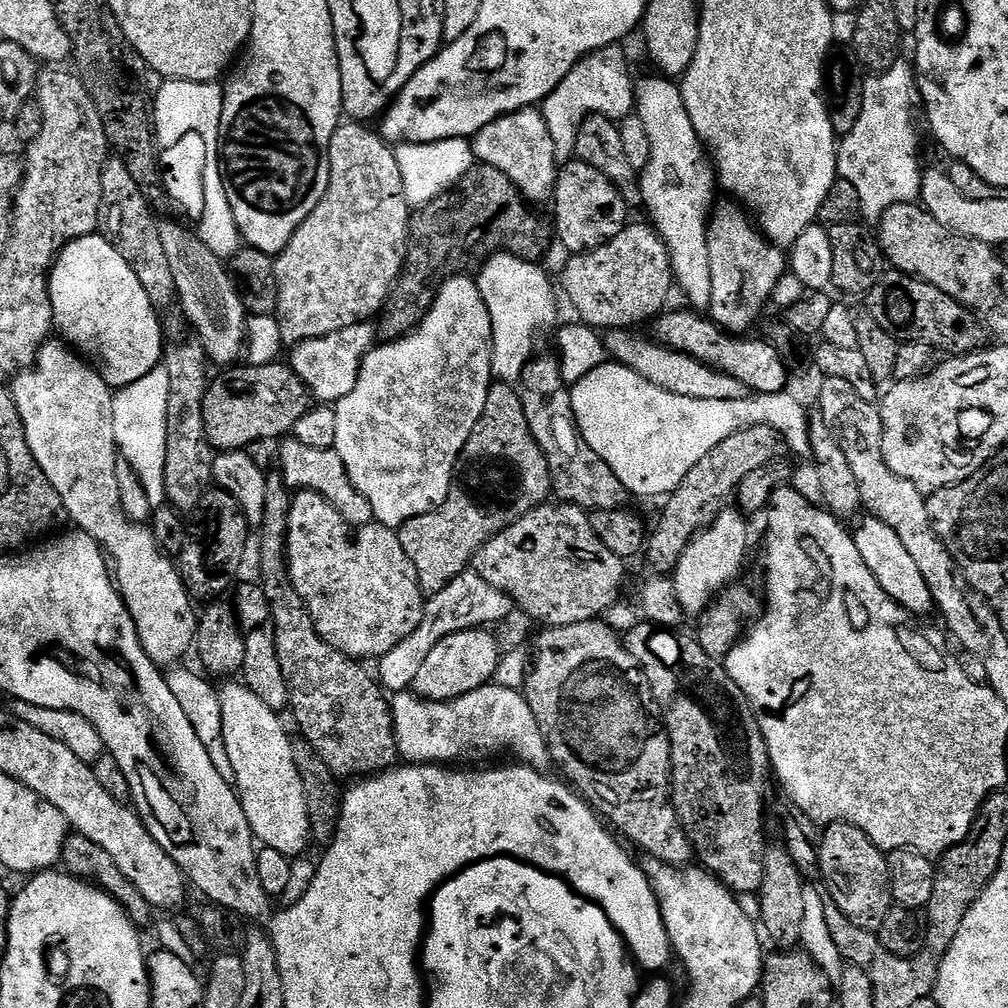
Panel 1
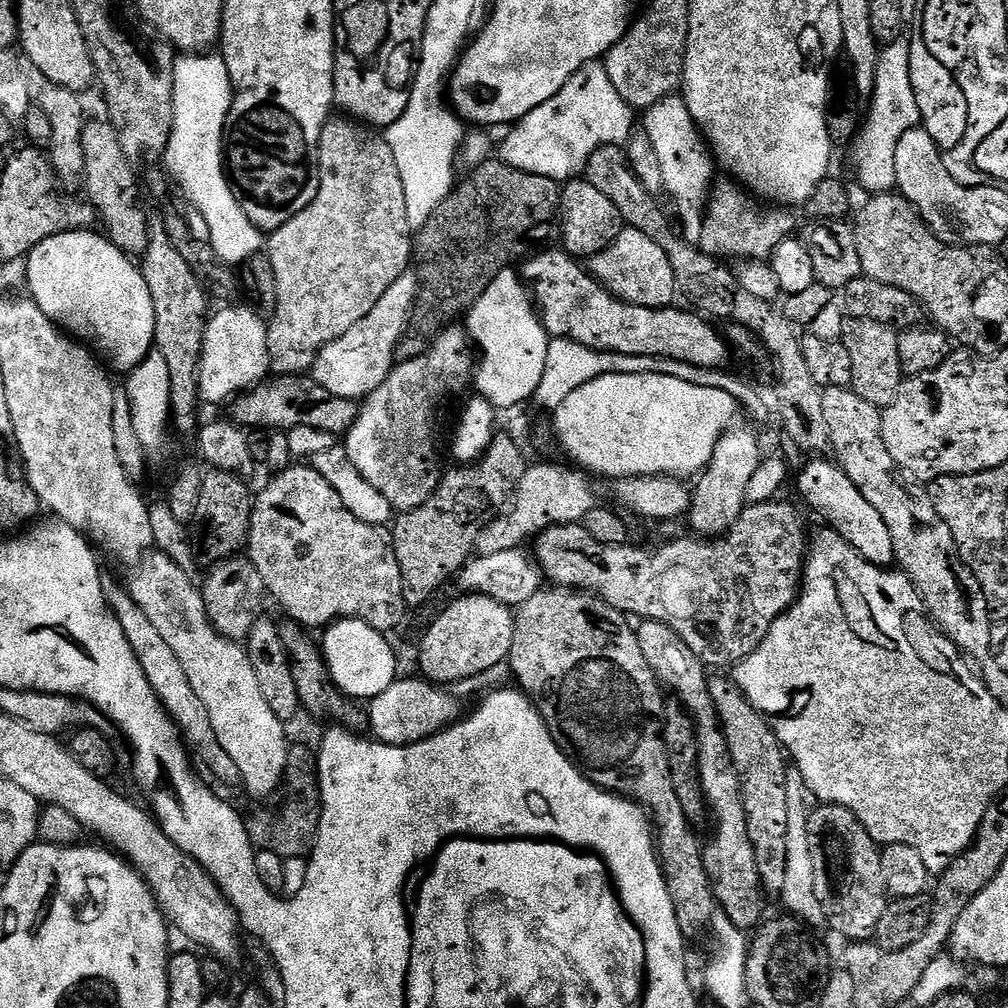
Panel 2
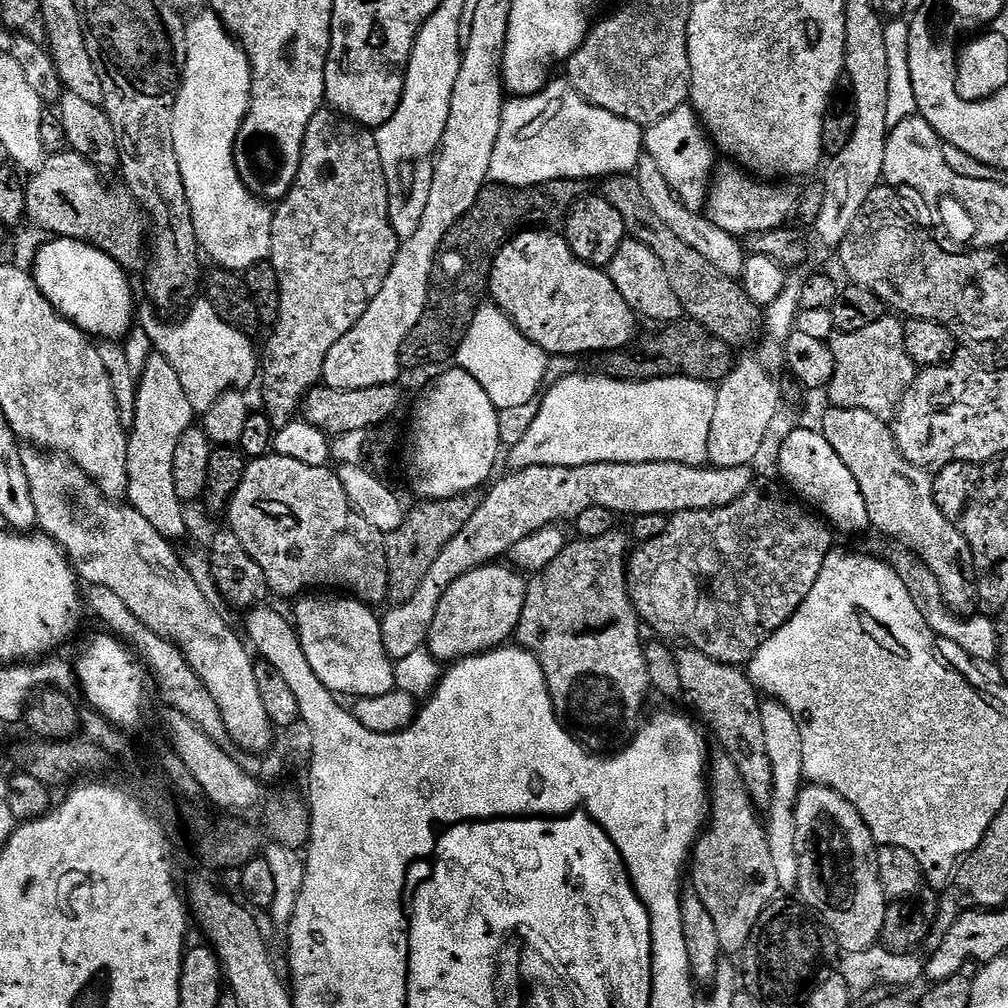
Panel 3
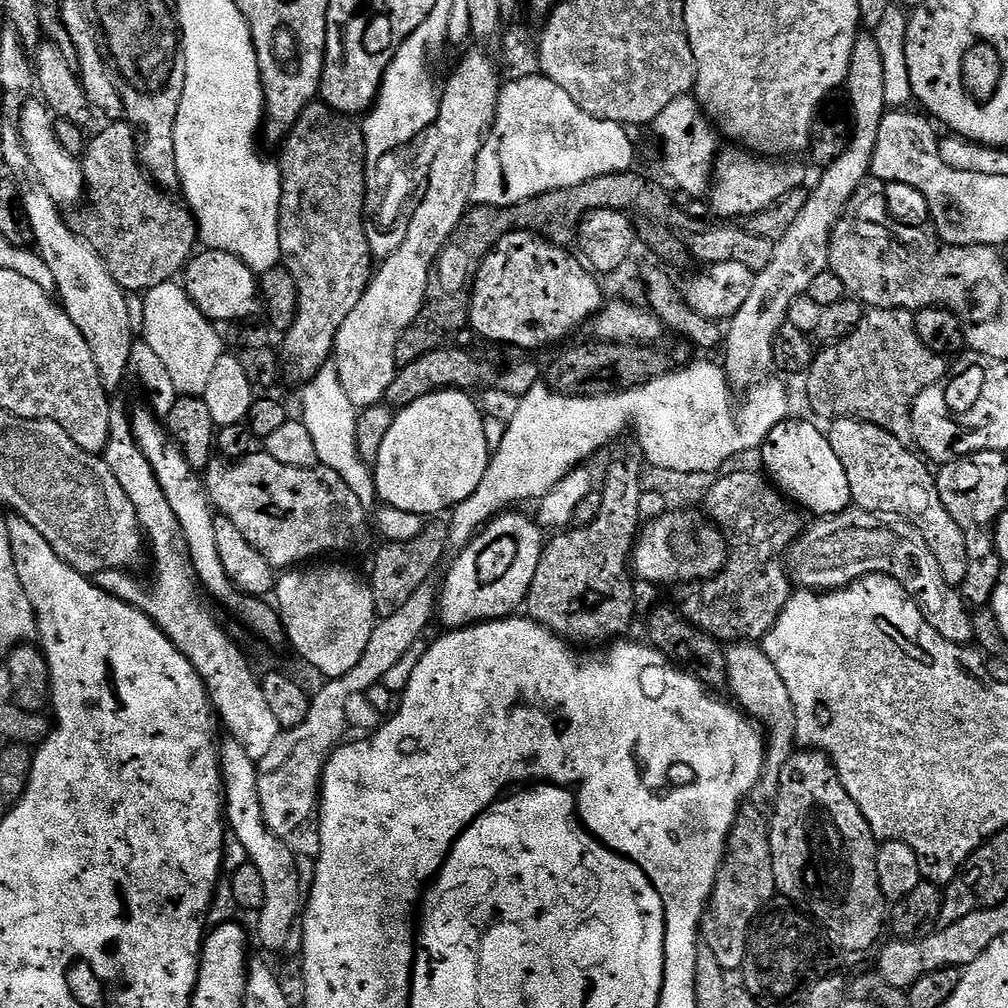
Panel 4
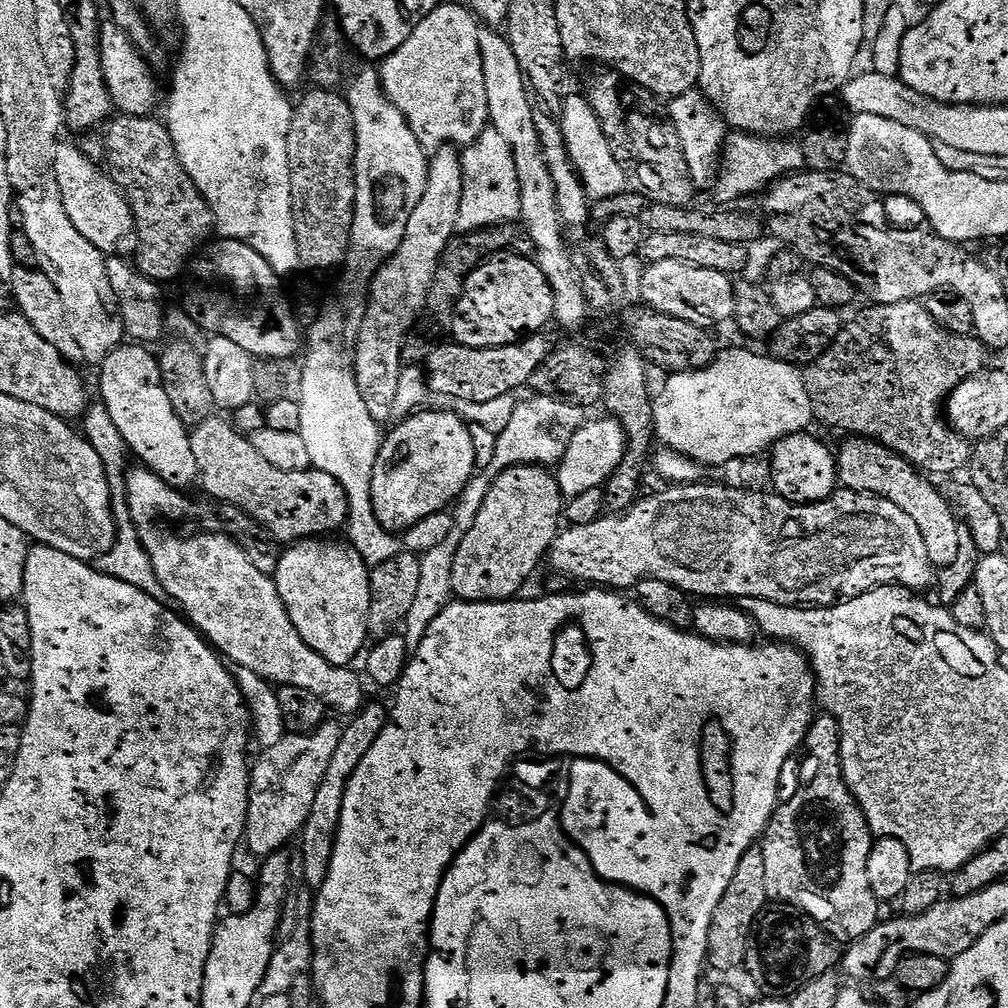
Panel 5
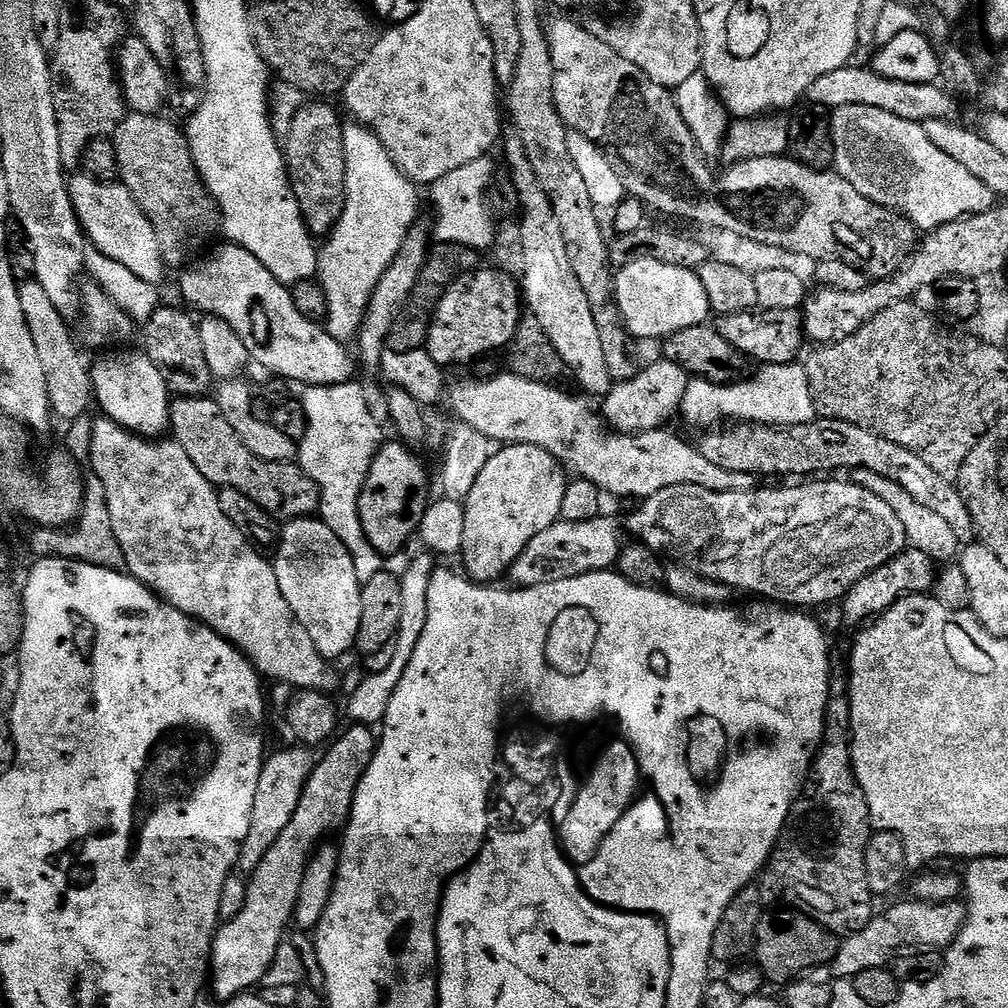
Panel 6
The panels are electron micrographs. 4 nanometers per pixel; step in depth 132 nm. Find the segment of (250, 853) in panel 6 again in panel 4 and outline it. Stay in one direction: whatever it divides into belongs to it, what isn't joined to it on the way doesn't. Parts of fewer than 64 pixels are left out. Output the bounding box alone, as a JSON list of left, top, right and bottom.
[258,583,438,838]

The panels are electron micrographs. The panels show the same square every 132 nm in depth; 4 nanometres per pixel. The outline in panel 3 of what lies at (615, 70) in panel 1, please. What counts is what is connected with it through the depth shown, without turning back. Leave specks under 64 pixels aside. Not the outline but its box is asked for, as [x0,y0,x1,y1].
[488,78,645,188]

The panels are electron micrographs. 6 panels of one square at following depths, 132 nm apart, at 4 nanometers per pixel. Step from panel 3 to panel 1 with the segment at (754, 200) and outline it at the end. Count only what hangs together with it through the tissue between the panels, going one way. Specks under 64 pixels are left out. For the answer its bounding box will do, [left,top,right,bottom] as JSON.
[707,198,790,334]

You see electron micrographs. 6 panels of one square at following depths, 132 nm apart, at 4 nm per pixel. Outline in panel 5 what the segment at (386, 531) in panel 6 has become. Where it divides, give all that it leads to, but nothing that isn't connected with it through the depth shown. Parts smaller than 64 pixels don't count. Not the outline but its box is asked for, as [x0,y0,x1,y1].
[372,410,477,534]

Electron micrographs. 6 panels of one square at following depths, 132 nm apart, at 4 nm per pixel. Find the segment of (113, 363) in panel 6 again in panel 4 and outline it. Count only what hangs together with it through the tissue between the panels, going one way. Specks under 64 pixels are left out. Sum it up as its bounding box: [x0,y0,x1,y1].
[131,407,286,644]

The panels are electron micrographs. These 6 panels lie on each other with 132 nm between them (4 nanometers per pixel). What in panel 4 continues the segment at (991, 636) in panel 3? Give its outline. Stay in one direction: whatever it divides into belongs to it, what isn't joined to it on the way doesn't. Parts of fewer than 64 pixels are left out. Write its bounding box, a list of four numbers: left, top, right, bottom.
[786,507,973,646]

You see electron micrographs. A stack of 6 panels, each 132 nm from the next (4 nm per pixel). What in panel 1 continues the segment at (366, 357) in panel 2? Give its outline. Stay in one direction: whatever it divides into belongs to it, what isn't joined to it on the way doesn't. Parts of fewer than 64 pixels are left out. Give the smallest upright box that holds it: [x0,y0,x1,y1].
[290,323,376,402]

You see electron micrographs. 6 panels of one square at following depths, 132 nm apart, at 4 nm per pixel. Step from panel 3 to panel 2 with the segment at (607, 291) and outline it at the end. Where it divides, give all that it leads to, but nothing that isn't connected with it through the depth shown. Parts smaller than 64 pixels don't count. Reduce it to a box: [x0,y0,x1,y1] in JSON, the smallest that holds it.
[522,247,730,369]

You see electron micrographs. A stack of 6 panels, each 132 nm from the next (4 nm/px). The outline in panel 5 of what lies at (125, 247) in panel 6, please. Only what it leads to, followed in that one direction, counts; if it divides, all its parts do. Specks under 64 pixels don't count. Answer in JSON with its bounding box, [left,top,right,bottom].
[52,143,136,254]

